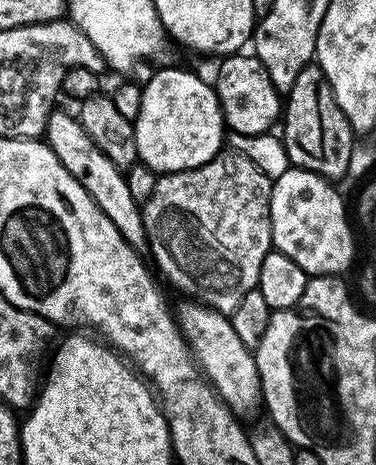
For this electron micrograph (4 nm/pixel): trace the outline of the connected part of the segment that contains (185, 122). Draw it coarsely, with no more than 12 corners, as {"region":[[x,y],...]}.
{"region":[[164,68],[143,85],[138,160],[157,174],[220,155],[211,83]]}

